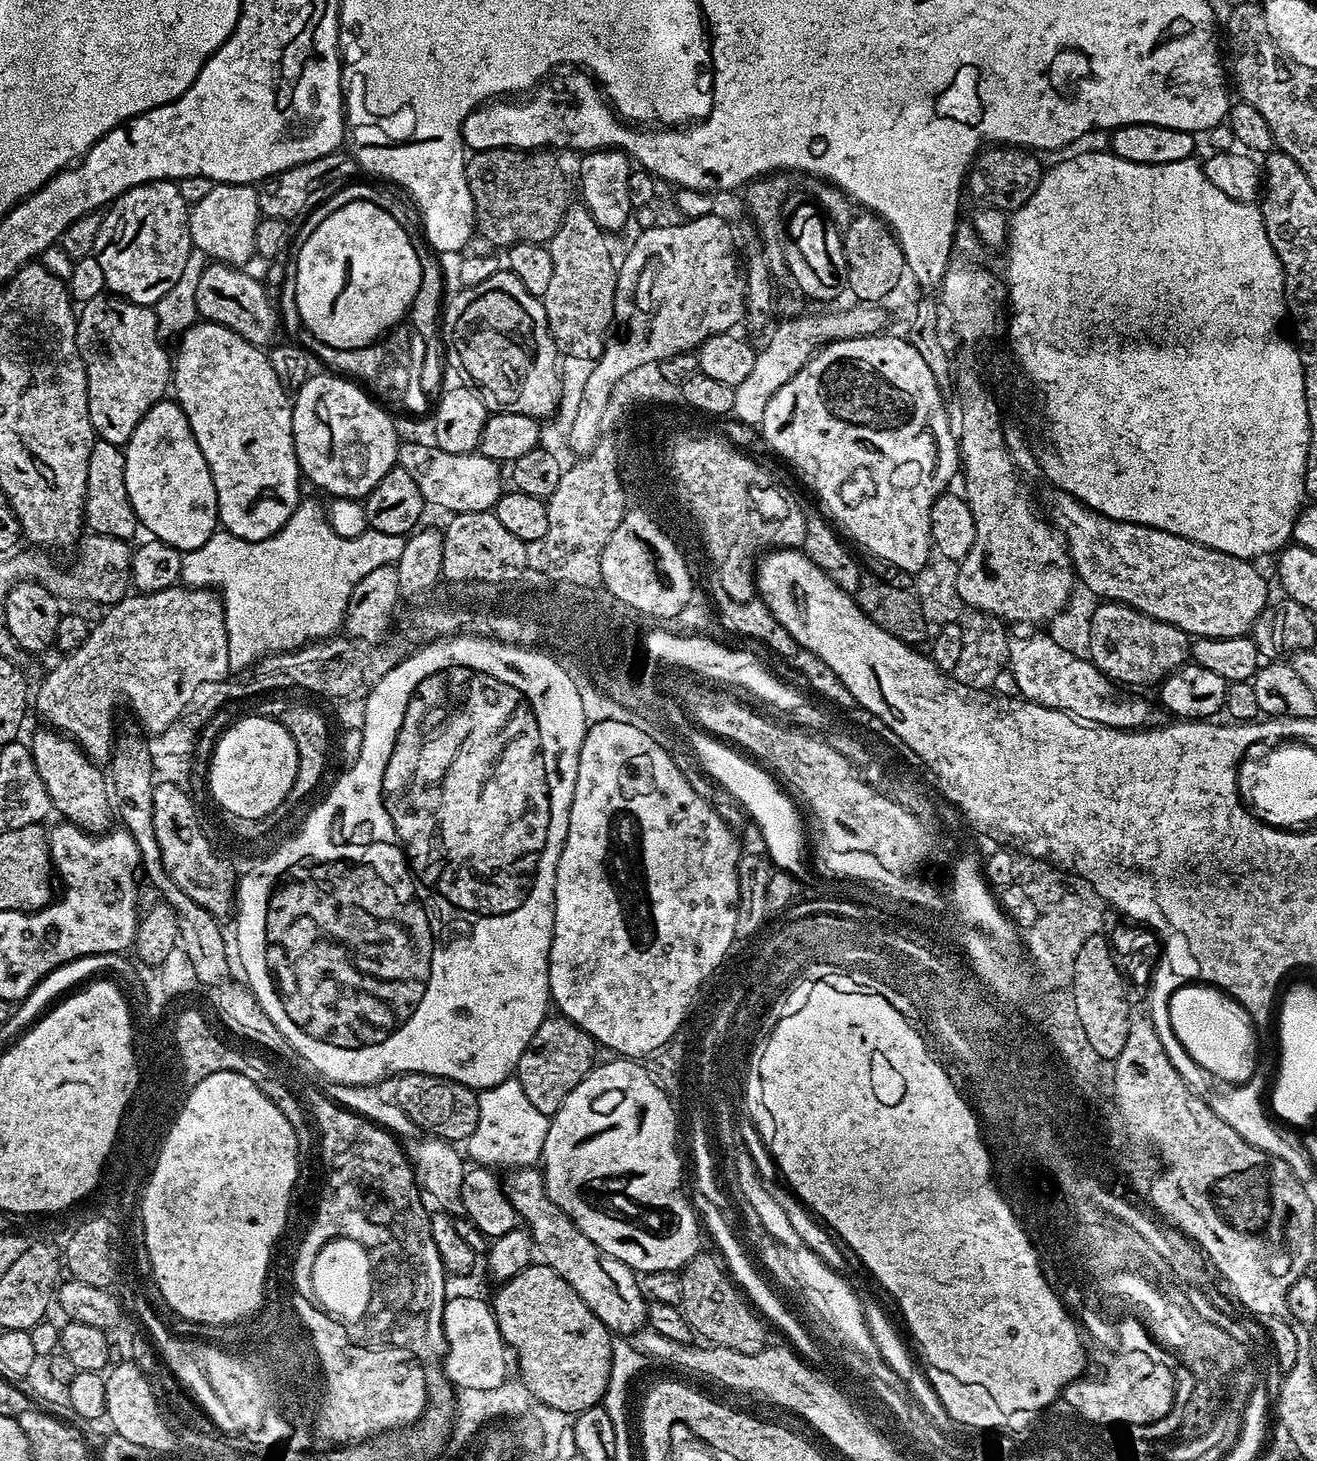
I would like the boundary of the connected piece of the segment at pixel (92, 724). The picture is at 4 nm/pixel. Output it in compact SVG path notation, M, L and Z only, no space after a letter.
M177 586L175 588L167 588L166 590L158 590L157 592L145 592L143 594L129 594L124 599L111 605L107 609L108 612L100 621L91 625L86 642L82 642L82 646L78 646L78 650L61 655L60 661L49 670L44 676L44 681L40 684L40 689L34 692L34 708L37 708L53 729L59 733L67 734L75 740L89 759L95 762L107 761L112 755L114 747L114 733L116 728L116 703L119 702L120 696L125 696L132 703L132 708L136 711L138 719L144 723L143 731L148 734L157 732L165 732L170 725L177 723L181 719L180 716L192 704L192 699L196 696L196 691L203 689L209 684L215 684L217 681L223 680L229 675L228 666L228 635L226 634L226 618L224 617L224 601L220 599L215 591L206 588L189 588L187 586Z

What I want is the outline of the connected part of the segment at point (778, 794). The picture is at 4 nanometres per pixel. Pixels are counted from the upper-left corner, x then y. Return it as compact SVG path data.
M736 752L730 754L730 774L720 776L716 782L725 787L737 803L741 802L752 816L751 821L759 828L765 840L766 853L772 864L779 871L790 873L801 884L806 884L810 874L804 862L806 833L799 827L802 814L784 794L779 781L759 763Z

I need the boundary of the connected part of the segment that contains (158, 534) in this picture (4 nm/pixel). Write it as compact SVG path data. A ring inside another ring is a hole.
M175 399L159 400L142 422L134 430L134 434L123 445L126 462L126 494L130 494L130 502L134 506L137 521L155 539L166 542L180 549L181 553L202 546L218 528L218 498L214 490L214 478L208 469L202 450L198 450L198 442L190 430L190 422Z

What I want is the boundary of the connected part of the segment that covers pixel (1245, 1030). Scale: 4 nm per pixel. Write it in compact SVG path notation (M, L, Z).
M1189 982L1176 988L1169 1000L1169 1022L1176 1040L1186 1048L1186 1053L1201 1070L1229 1076L1231 1079L1251 1079L1254 1058L1259 1058L1255 1050L1252 1015L1233 996L1216 988L1213 984Z

